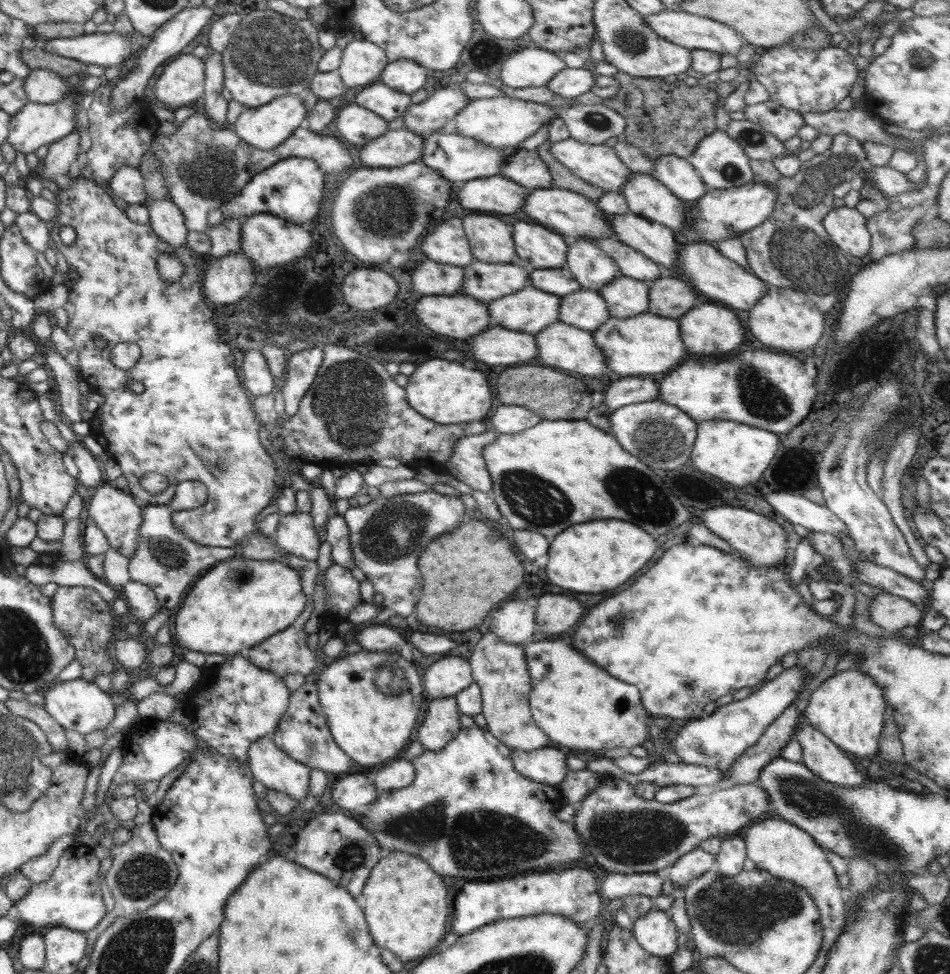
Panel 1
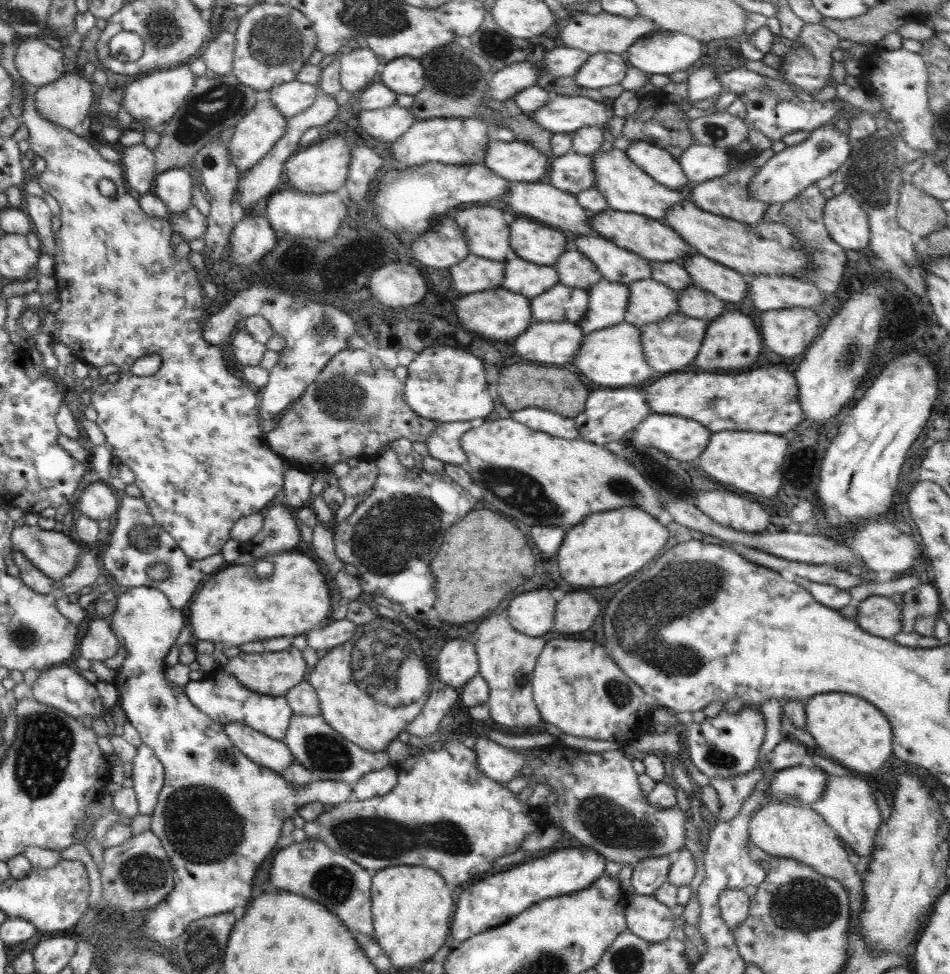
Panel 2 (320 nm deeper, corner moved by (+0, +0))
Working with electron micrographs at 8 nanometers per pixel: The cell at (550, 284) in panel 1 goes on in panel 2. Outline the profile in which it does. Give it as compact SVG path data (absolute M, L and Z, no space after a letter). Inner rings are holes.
M578 249L565 250L558 257L554 268L560 283L585 291L602 279L596 265Z

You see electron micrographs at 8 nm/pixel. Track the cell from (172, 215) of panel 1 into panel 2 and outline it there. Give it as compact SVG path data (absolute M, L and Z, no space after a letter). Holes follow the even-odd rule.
M170 167L157 173L152 192L166 205L170 215L180 215L192 205L193 172Z

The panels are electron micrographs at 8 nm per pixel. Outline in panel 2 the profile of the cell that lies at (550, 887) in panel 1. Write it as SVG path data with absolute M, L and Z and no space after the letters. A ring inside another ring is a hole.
M589 847L562 848L543 858L530 859L530 862L514 866L502 874L493 873L479 882L476 880L460 894L450 930L456 940L464 942L506 923L538 901L589 887L605 871L605 864L606 860Z

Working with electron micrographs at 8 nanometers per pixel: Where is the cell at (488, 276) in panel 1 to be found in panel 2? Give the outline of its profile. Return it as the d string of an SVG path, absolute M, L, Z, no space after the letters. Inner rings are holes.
M518 256L508 258L503 263L505 275L501 286L527 299L536 298L559 283L554 267L534 264Z

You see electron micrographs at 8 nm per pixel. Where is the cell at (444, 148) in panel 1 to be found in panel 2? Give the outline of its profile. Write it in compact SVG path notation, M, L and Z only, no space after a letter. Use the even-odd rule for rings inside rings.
M491 137L482 163L494 174L510 182L543 182L546 180L546 170L548 170L551 162L549 156L527 142L518 139L504 142Z

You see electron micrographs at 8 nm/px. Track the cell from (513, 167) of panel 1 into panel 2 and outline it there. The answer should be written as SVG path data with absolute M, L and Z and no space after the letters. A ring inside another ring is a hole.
M574 151L550 158L550 166L546 170L546 182L552 186L570 194L576 194L581 190L592 188L596 184L595 172L593 169L593 158L591 155L581 155Z

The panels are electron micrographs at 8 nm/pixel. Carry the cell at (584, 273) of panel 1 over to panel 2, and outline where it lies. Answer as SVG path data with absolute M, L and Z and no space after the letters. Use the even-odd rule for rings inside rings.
M578 234L574 239L577 249L596 265L602 279L629 285L631 282L650 278L652 271L648 259L627 251L596 234Z

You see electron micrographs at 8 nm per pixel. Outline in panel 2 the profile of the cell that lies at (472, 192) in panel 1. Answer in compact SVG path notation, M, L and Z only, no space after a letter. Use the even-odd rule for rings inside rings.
M511 182L506 194L503 194L502 201L508 202L512 212L526 214L530 220L543 223L554 229L568 230L572 234L596 234L591 227L593 213L578 204L577 198L570 193L564 192L550 182Z

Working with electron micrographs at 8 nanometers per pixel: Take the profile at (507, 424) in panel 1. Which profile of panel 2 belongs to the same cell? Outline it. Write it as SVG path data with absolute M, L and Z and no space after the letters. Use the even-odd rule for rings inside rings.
M524 408L512 412L516 422L526 424L532 430L540 430L556 436L556 438L579 438L579 430L575 422L568 417L556 414L554 411L538 410L538 408Z

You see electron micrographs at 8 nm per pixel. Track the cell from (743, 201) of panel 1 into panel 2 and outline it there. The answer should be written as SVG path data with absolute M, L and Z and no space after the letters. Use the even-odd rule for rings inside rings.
M834 124L822 125L811 131L810 136L798 144L787 146L781 152L773 153L758 169L749 184L751 197L769 204L788 202L818 180L838 172L839 168L849 159L850 138L848 133L841 131Z

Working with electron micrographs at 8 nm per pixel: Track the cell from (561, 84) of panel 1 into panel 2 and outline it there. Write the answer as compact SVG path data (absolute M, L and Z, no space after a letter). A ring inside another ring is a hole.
M601 52L589 55L586 64L577 72L575 81L582 88L612 86L625 77L627 65L622 55L616 53Z

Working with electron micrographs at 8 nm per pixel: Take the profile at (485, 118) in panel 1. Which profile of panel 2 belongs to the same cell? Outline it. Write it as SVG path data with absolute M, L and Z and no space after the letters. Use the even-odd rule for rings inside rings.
M553 95L549 103L530 113L535 123L551 133L570 133L584 126L604 126L613 116L613 110L600 101L584 95Z

